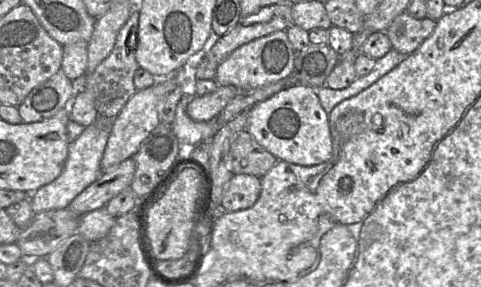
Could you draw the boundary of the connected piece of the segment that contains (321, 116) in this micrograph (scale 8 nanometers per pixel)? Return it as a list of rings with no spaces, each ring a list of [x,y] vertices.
[[[292,84],[249,109],[247,130],[278,161],[314,166],[332,156],[332,136],[328,114],[317,96],[317,90],[305,84]]]

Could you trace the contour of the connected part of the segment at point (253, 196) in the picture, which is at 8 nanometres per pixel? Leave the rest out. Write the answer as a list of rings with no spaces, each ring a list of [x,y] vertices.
[[[234,174],[224,192],[220,212],[234,212],[252,207],[260,196],[261,178]]]

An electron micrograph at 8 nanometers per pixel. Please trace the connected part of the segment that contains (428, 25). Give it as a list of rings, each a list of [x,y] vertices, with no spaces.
[[[404,11],[399,14],[384,31],[389,37],[392,49],[409,55],[430,36],[436,26],[436,21],[425,17],[416,19]]]

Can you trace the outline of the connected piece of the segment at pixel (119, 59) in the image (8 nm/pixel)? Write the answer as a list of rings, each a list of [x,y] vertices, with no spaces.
[[[134,10],[125,24],[119,30],[115,44],[109,55],[91,73],[86,73],[78,83],[78,91],[85,90],[91,96],[98,116],[115,118],[127,103],[130,97],[137,91],[133,77],[135,71],[140,68],[135,59],[137,46],[137,32],[139,11]]]

